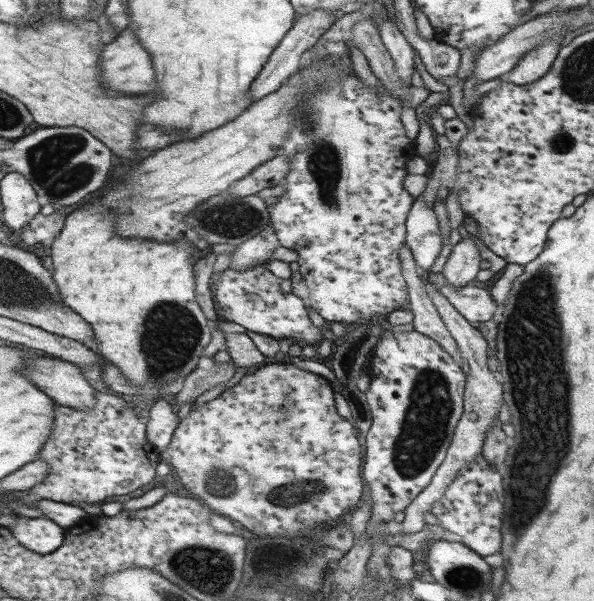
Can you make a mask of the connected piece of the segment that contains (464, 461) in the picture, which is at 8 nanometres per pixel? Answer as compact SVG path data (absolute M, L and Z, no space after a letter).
M432 283L426 284L428 296L432 300L432 304L436 306L436 312L440 314L448 332L452 334L452 338L456 340L459 358L461 359L461 370L465 375L466 386L464 389L463 416L460 417L458 424L452 435L452 442L448 447L448 452L442 461L442 464L436 469L434 477L430 484L422 490L414 500L404 509L404 520L402 523L402 533L420 532L428 525L424 518L425 512L430 512L430 507L438 502L444 493L448 490L449 485L456 479L458 471L475 462L478 455L482 454L484 447L484 439L486 439L486 431L492 425L499 424L499 409L502 405L503 385L498 383L487 364L487 343L486 339L481 335L476 324L467 321L455 308L452 303L440 291L436 291L436 287Z

